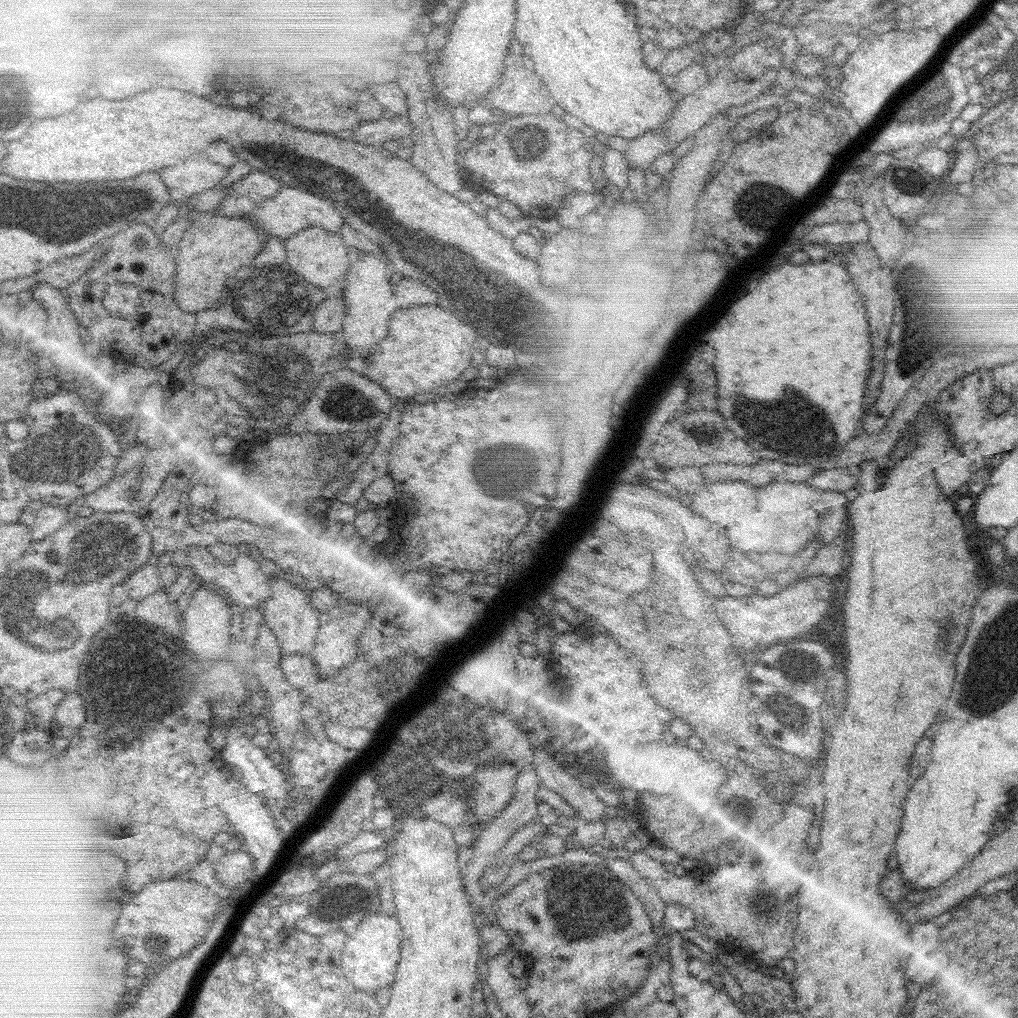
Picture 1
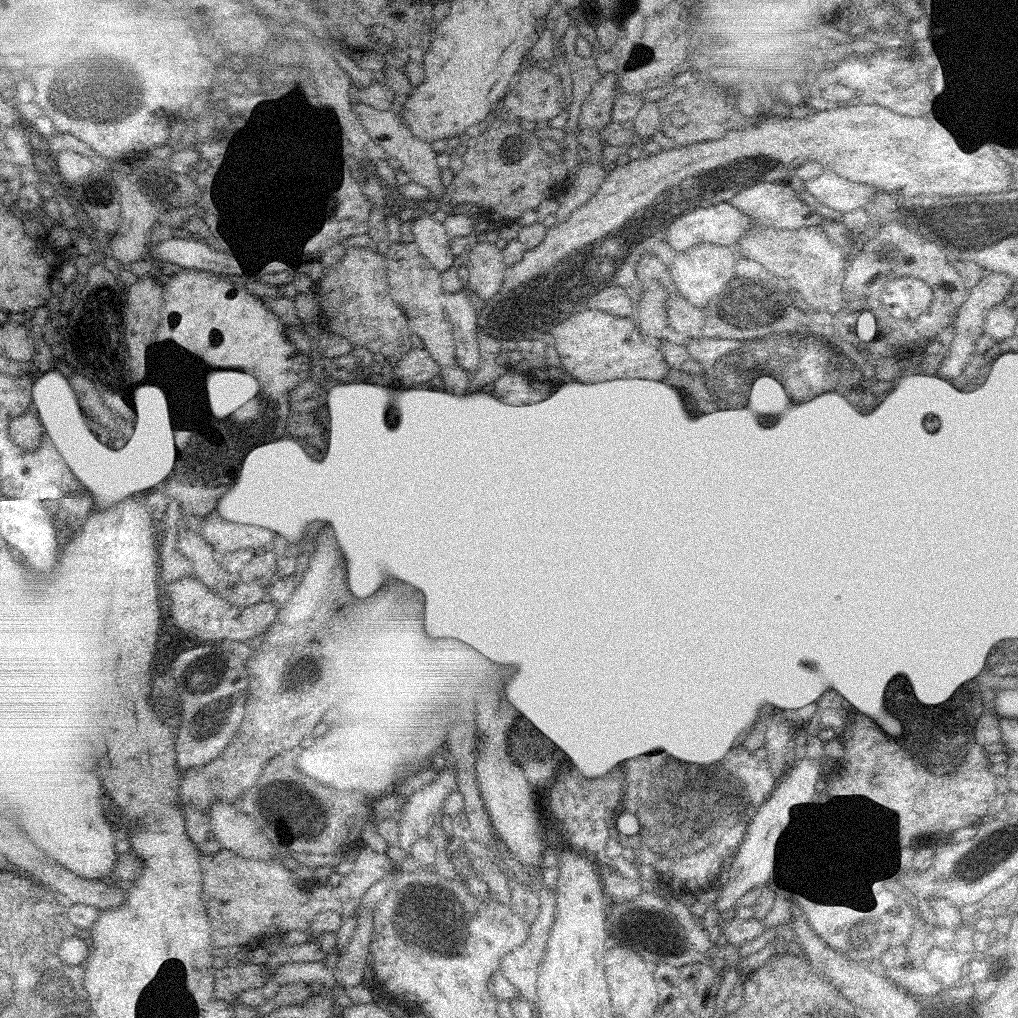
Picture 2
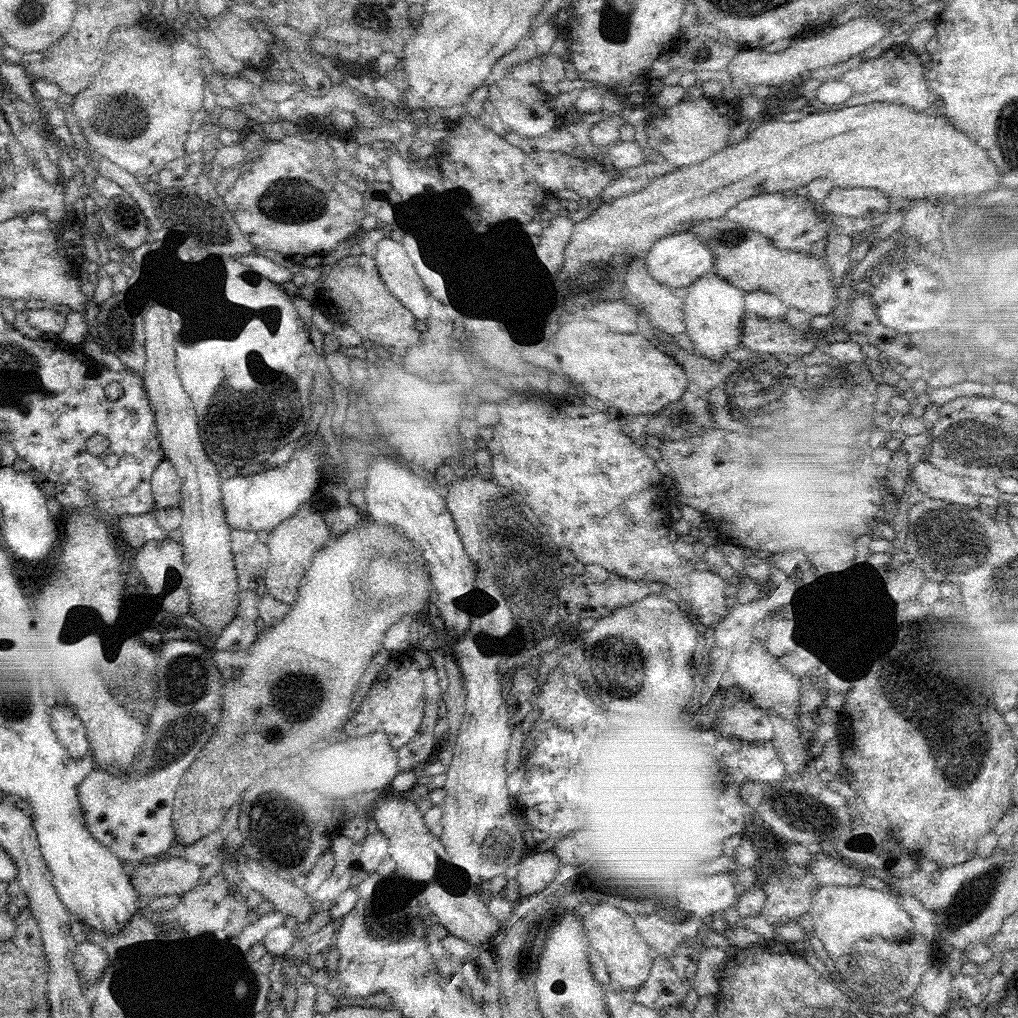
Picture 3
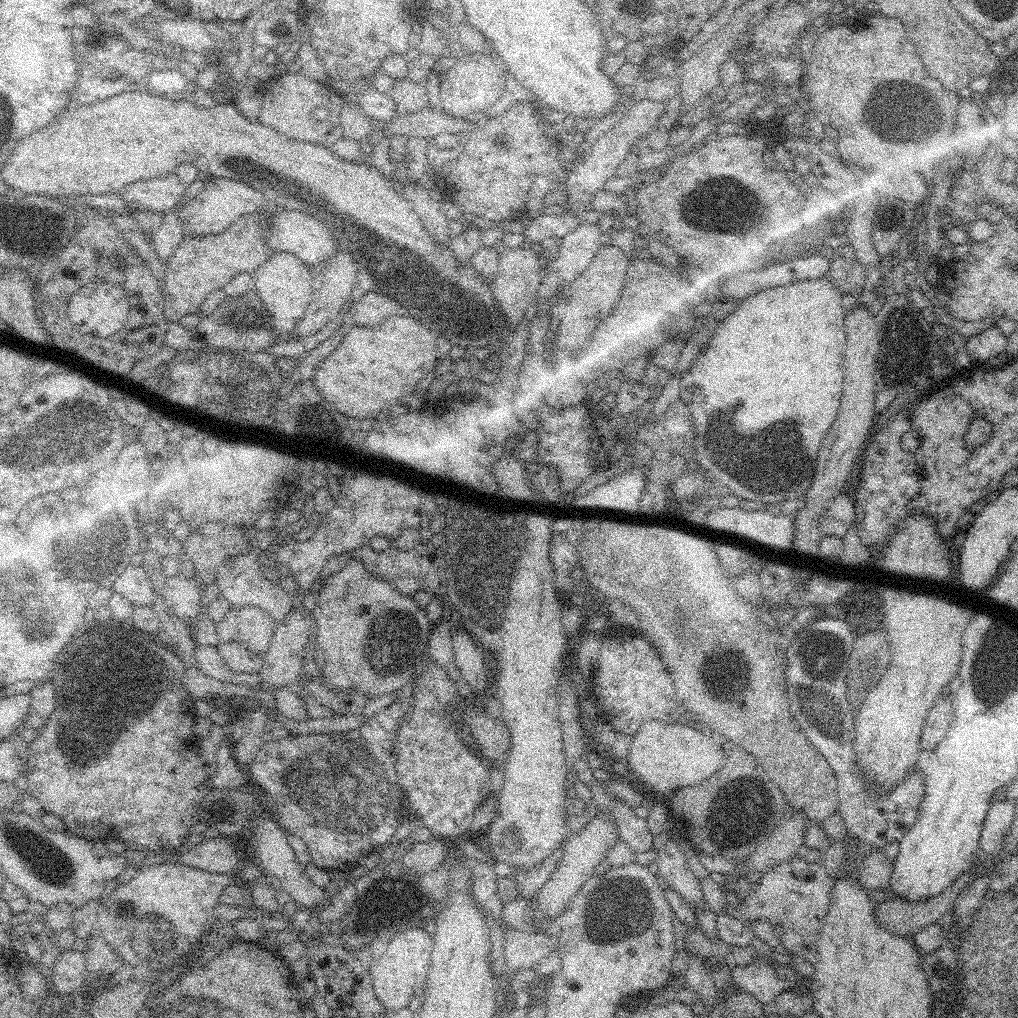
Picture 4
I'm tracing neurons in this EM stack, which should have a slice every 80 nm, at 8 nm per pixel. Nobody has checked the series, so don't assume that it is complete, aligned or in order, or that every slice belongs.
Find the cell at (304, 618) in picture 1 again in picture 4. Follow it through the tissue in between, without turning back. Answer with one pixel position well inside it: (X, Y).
(254, 630)

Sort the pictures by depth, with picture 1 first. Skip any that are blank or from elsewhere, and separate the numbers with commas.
1, 2, 4, 3

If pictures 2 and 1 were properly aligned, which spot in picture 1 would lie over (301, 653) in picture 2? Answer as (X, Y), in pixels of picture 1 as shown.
(699, 662)

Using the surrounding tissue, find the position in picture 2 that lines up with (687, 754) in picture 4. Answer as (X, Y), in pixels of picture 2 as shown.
(346, 751)

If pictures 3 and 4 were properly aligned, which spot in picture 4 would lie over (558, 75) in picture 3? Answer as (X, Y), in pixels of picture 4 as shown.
(429, 50)

